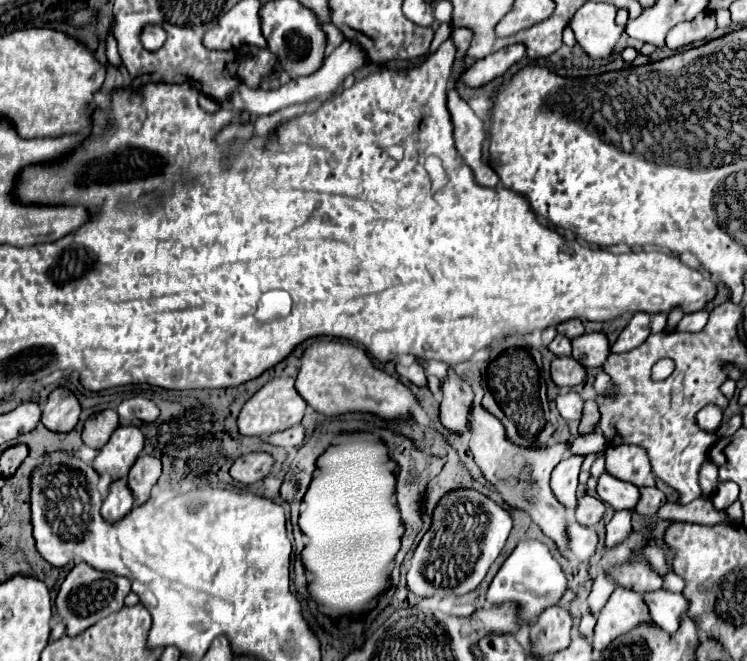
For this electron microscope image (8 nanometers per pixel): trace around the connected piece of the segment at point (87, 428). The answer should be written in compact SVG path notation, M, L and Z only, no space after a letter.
M112 409L94 413L84 423L84 431L82 431L84 445L92 449L102 449L108 441L108 435L112 435L112 429L116 429L116 423L118 423L118 413Z

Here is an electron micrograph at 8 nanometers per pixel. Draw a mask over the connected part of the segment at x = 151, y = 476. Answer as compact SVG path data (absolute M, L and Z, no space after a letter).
M140 455L128 473L128 487L132 489L136 503L144 503L150 497L154 483L158 481L162 463L152 455Z

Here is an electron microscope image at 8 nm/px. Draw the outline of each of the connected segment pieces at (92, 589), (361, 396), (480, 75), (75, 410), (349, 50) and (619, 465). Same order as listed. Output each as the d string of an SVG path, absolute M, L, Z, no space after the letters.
M76 563L60 587L60 593L56 597L56 609L58 615L66 621L68 635L76 635L94 625L96 621L108 617L110 613L116 613L116 609L122 609L124 597L128 593L130 593L130 581L126 577L98 571L88 563Z
M314 341L300 357L296 391L304 401L326 417L336 417L348 411L370 411L384 419L402 419L416 403L412 391L396 377L372 365L364 349L340 341Z
M510 45L500 49L494 55L488 55L484 59L478 59L464 75L462 81L470 87L480 87L500 75L504 75L516 61L520 61L526 55L524 45Z
M58 387L50 393L44 411L42 411L42 423L56 433L68 433L76 427L80 417L80 403L76 395L66 389Z
M344 41L340 47L336 47L334 51L330 51L324 61L322 61L322 67L312 73L312 75L306 75L306 77L296 77L292 79L285 71L282 71L280 80L280 87L276 89L263 89L249 88L244 83L238 85L238 89L230 95L230 102L232 110L235 112L244 112L248 116L262 116L270 115L274 111L280 111L288 105L294 105L294 103L306 103L310 99L314 99L316 95L322 95L322 93L334 93L343 84L344 80L358 71L362 65L366 63L366 53L360 49L360 45L348 41Z
M608 445L606 447L606 471L618 479L634 483L638 487L654 485L652 469L646 453L636 445Z

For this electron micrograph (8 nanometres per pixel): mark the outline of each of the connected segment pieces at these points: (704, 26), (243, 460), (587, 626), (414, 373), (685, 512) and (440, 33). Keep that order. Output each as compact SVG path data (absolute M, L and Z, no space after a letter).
M704 11L704 13L696 15L692 21L684 21L680 25L676 25L666 35L666 47L684 49L690 43L706 39L714 29L716 29L716 15Z
M248 453L234 461L230 475L236 481L248 485L264 479L272 471L272 465L274 465L274 459L270 453Z
M586 611L586 613L582 615L582 621L580 621L580 631L584 633L584 637L592 639L592 633L594 633L594 625L596 625L596 617L594 617L594 613Z
M412 363L412 365L396 365L396 371L400 377L408 377L414 381L414 385L418 387L428 387L428 381L424 377L424 369L418 365L418 363Z
M700 497L688 503L688 505L666 503L648 521L658 523L662 519L681 520L682 522L713 526L724 523L727 515L724 511L714 509L709 500Z
M442 23L435 31L434 39L431 43L429 53L434 53L438 47L450 36L452 30L451 23Z

